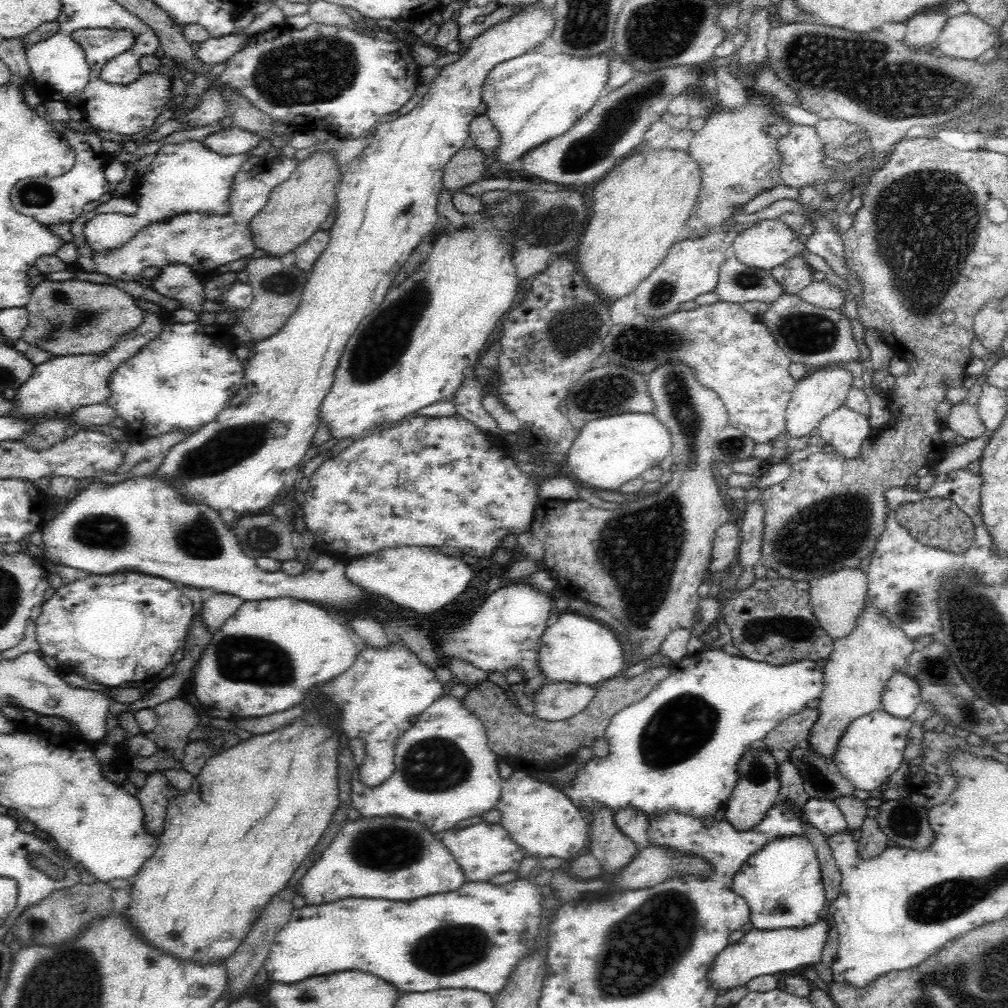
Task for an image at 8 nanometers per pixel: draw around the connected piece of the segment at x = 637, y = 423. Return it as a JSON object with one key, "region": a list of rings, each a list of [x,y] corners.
{"region":[[[654,413],[612,414],[592,420],[581,428],[566,455],[567,465],[579,482],[593,489],[614,490],[624,482],[638,478],[648,469],[658,467],[671,452],[671,434]]]}

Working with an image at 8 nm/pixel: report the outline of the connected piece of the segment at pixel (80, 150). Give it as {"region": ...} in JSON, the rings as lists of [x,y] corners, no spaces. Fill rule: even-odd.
{"region":[[[70,130],[63,134],[63,138],[66,139],[70,146],[75,150],[76,158],[75,165],[69,173],[63,174],[62,176],[56,178],[25,178],[24,182],[16,183],[14,188],[12,188],[12,200],[13,207],[20,211],[20,214],[35,218],[41,225],[45,227],[52,228],[54,225],[61,225],[62,223],[74,222],[82,213],[82,208],[86,204],[93,201],[98,201],[106,193],[112,193],[114,186],[112,186],[105,177],[104,168],[110,162],[110,158],[104,152],[102,145],[102,139],[96,134],[83,134],[80,132],[74,132]]]}

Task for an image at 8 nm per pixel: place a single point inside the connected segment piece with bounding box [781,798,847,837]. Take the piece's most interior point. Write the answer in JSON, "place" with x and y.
{"place":[824,815]}

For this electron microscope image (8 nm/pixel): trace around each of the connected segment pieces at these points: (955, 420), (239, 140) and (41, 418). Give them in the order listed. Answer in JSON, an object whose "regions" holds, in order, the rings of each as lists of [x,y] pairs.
{"regions":[[[[966,400],[959,402],[951,408],[946,427],[954,430],[959,436],[959,441],[989,436],[989,431],[984,426],[977,407],[970,405]]],[[[231,127],[229,130],[210,134],[203,140],[206,149],[224,156],[234,156],[249,152],[258,144],[258,135],[251,134],[246,130]]],[[[144,311],[144,320],[128,336],[120,338],[107,353],[101,355],[60,355],[52,356],[48,361],[36,365],[33,375],[18,389],[10,400],[12,408],[8,412],[10,419],[26,423],[28,432],[24,432],[20,441],[24,447],[34,452],[51,449],[55,444],[67,441],[84,427],[70,419],[79,408],[104,404],[111,397],[111,376],[129,358],[139,352],[160,335],[160,330],[168,321],[160,315]]]]}

